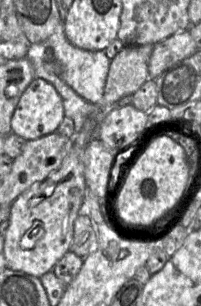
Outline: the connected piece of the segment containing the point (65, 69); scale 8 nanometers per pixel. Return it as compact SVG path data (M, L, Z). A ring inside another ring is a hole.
M64 24L62 31L56 31L46 41L29 45L28 59L40 57L45 61L54 61L48 60L47 48L53 49L55 60L62 67L62 79L83 99L94 105L99 104L103 98L111 63L105 51L86 51L73 46L66 38Z

